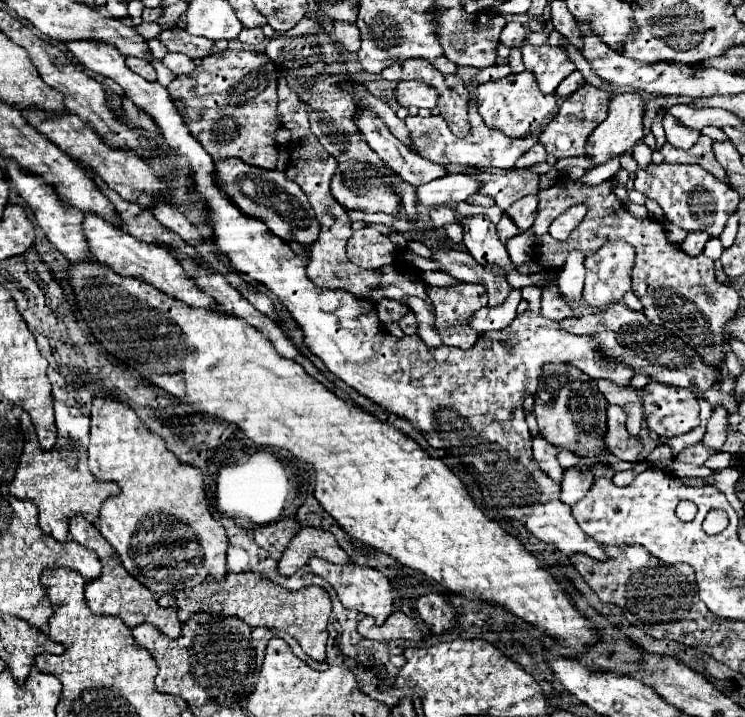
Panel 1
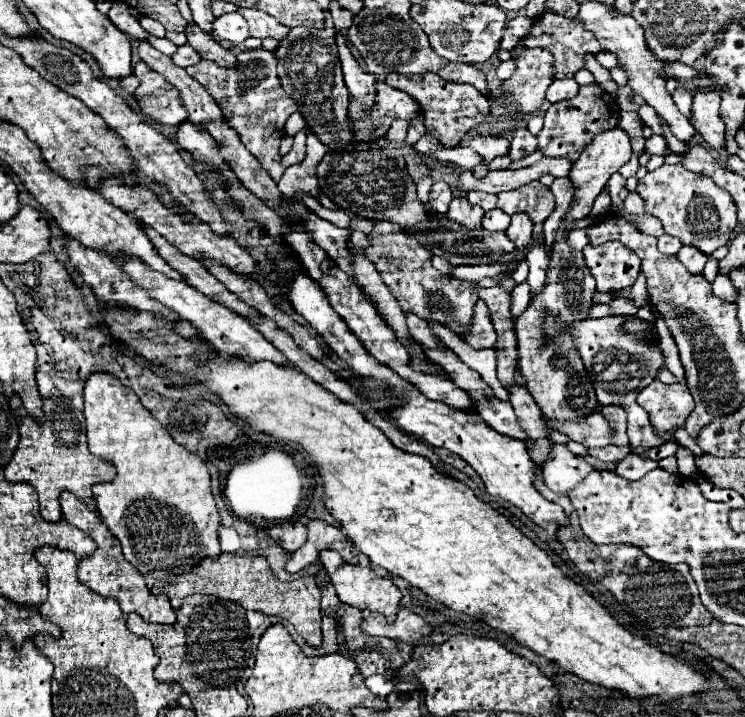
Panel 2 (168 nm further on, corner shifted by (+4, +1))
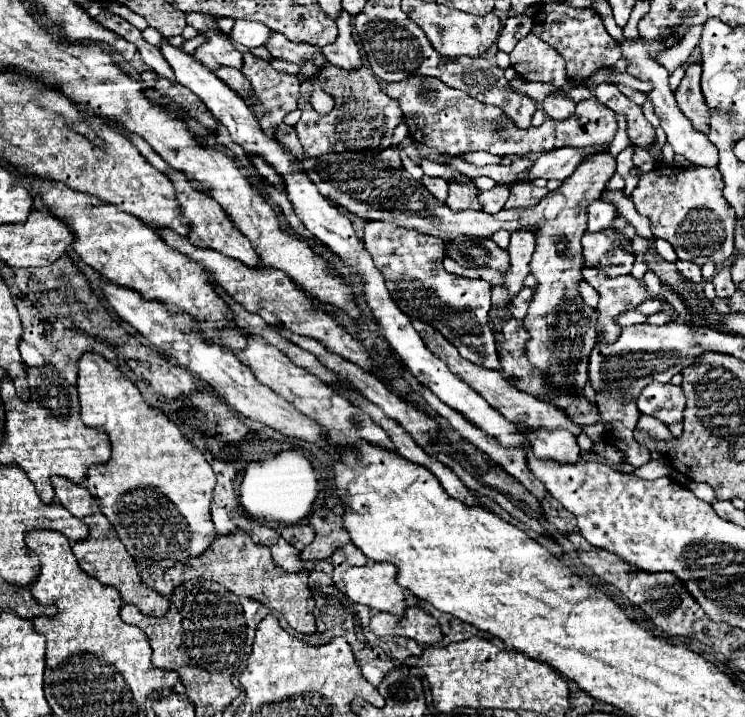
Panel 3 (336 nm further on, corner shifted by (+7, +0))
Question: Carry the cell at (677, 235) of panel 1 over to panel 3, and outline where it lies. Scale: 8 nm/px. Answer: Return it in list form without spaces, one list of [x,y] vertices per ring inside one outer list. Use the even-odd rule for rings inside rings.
[[[657,239],[657,253],[659,253],[665,261],[669,261],[669,263],[675,263],[675,261],[677,261],[677,255],[675,255],[673,247],[671,247],[667,241],[663,241],[663,239]]]

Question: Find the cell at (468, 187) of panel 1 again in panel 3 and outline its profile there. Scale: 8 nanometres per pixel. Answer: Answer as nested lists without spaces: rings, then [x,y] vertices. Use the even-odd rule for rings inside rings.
[[[609,143],[603,145],[593,145],[593,147],[583,147],[583,149],[555,149],[553,153],[543,153],[531,167],[529,171],[529,181],[537,179],[537,177],[545,177],[545,179],[567,179],[581,161],[585,161],[587,157],[595,155],[595,153],[603,153],[607,151]]]

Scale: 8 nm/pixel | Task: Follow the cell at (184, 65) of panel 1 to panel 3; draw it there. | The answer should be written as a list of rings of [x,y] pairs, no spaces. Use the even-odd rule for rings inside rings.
[[[205,31],[207,43],[199,47],[193,55],[203,61],[211,71],[219,67],[233,67],[239,69],[243,67],[243,55],[233,47],[233,43],[219,31]]]

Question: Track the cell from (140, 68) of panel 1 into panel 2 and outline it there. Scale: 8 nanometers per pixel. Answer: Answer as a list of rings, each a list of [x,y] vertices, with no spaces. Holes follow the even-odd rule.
[[[138,62],[134,66],[134,76],[140,80],[134,98],[142,114],[150,116],[158,124],[172,126],[180,124],[180,120],[188,120],[176,88],[172,88],[160,74],[152,72],[144,62]]]

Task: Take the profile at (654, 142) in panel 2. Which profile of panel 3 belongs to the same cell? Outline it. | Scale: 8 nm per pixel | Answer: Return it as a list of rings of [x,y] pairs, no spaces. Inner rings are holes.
[[[641,147],[635,149],[633,163],[635,163],[635,167],[637,167],[639,173],[649,173],[649,171],[653,171],[653,167],[655,167],[655,161],[653,161],[651,153],[645,151],[645,149],[641,149]]]

